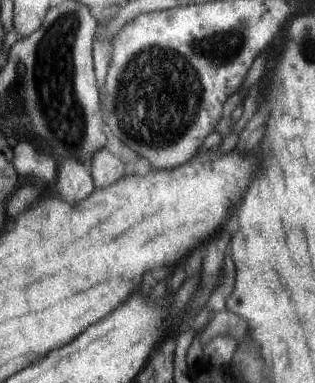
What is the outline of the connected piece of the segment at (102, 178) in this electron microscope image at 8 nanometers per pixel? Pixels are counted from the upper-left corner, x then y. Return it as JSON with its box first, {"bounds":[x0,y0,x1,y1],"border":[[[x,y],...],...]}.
{"bounds":[88,147,125,188],"border":[[[106,147],[93,153],[88,170],[96,188],[113,184],[125,175],[123,161]]]}

